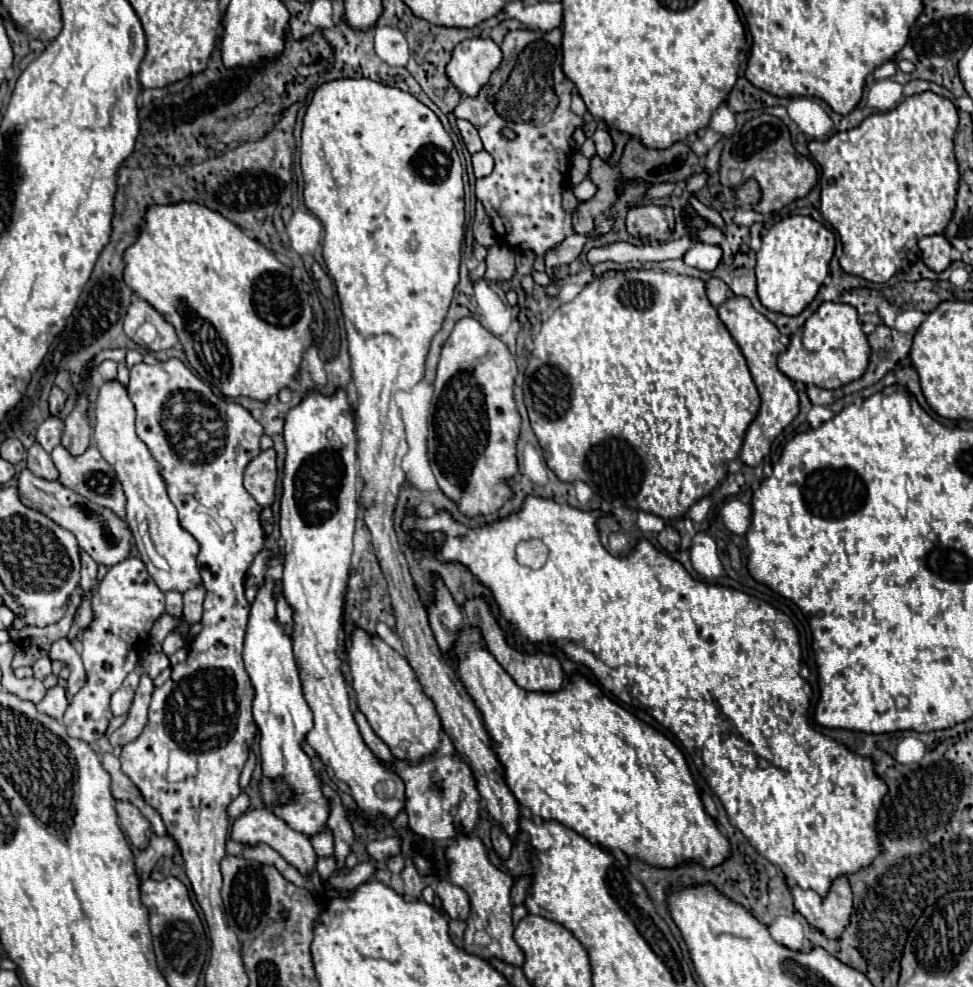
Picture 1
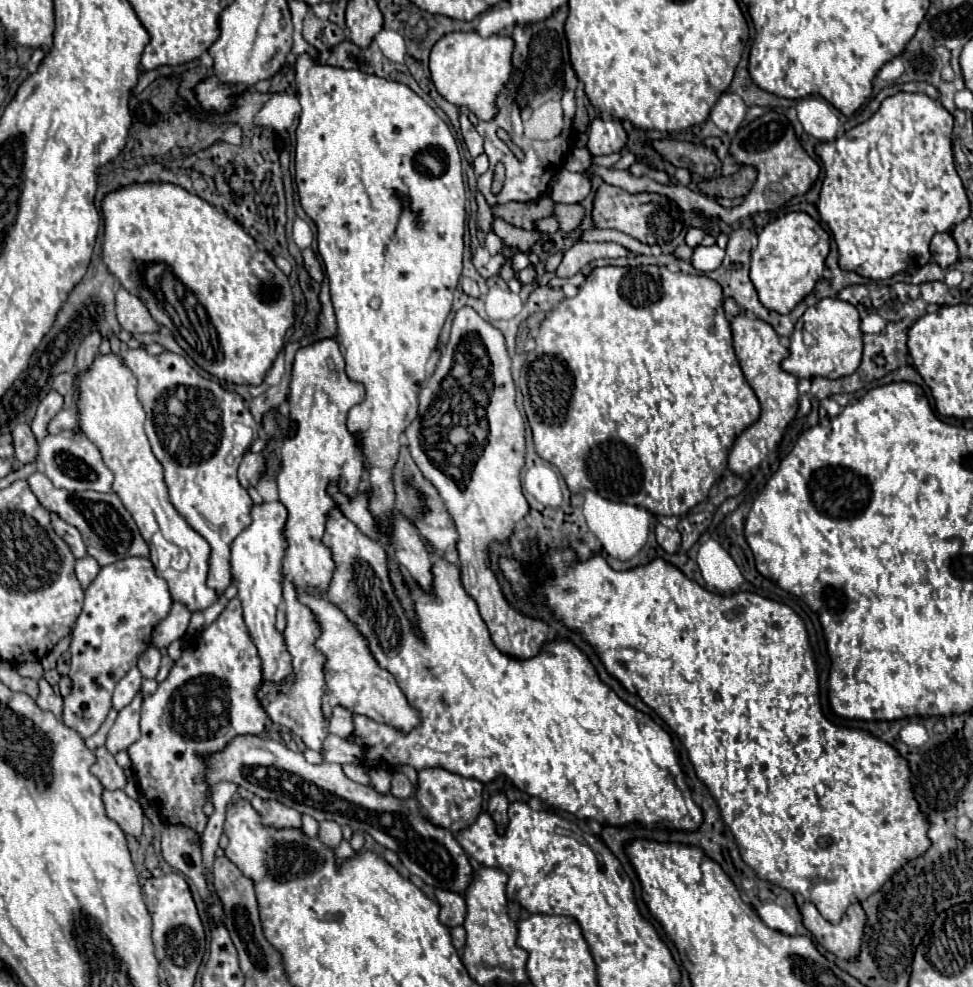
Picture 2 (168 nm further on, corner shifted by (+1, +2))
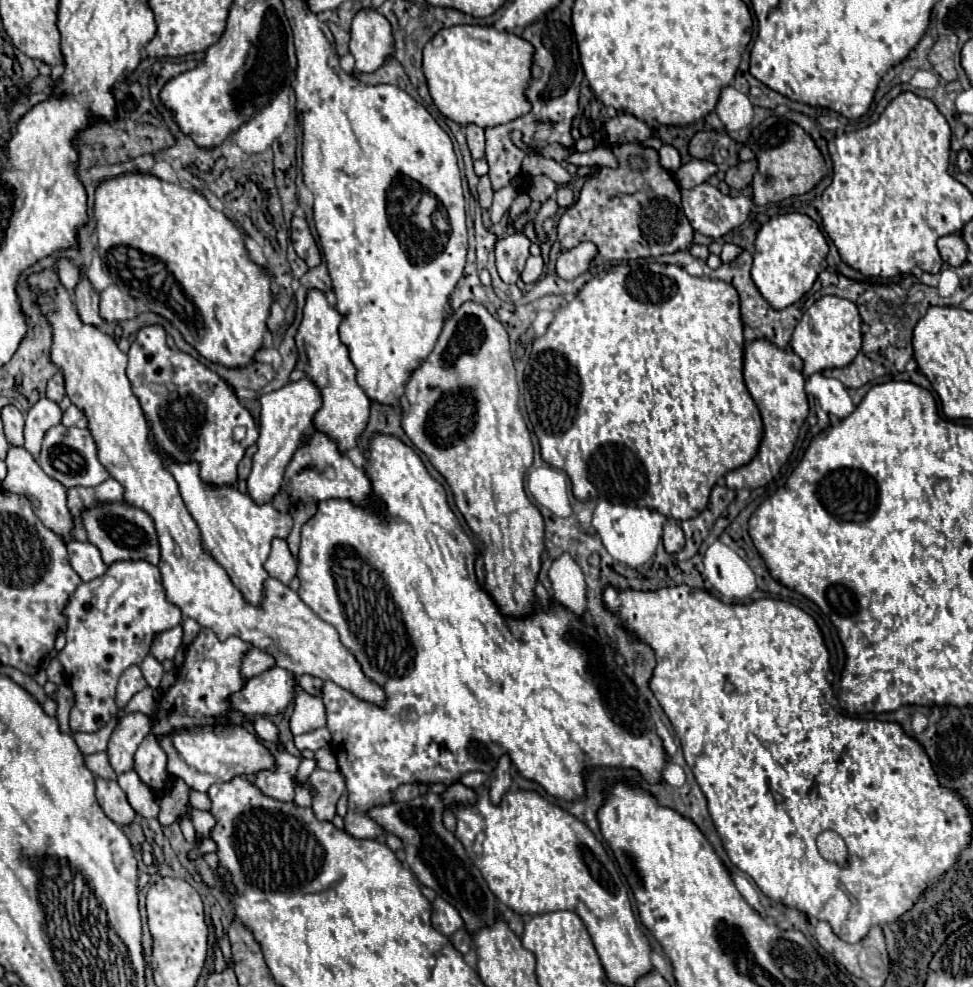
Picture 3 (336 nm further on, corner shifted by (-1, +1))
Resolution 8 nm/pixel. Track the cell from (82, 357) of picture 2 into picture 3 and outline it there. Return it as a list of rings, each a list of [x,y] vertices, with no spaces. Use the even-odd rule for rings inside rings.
[[[83,280],[75,292],[77,292],[75,306],[81,322],[95,328],[103,326],[105,320],[99,316],[99,292],[89,284],[89,280]]]

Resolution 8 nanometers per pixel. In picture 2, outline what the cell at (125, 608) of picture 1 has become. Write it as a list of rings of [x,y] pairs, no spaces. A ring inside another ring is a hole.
[[[129,557],[103,567],[95,581],[85,589],[85,603],[71,635],[71,695],[65,697],[63,723],[83,739],[91,737],[111,709],[111,693],[117,681],[137,665],[139,655],[151,643],[153,627],[171,611],[167,583],[155,573],[145,557]]]

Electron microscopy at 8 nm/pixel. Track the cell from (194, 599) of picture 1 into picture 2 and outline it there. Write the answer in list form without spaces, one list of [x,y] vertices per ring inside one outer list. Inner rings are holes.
[[[173,603],[169,617],[155,625],[151,643],[157,649],[169,647],[173,641],[177,641],[185,635],[187,627],[189,627],[189,619],[191,619],[191,611],[181,603]]]

